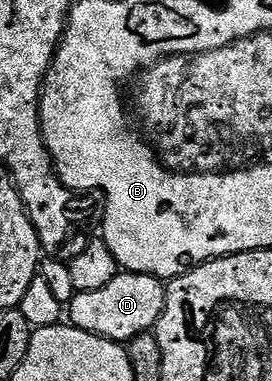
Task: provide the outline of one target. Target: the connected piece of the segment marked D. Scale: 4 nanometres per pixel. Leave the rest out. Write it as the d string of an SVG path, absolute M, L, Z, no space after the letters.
M120 272L97 292L78 292L69 304L69 322L79 330L126 344L139 334L154 331L165 308L167 291L154 274Z

